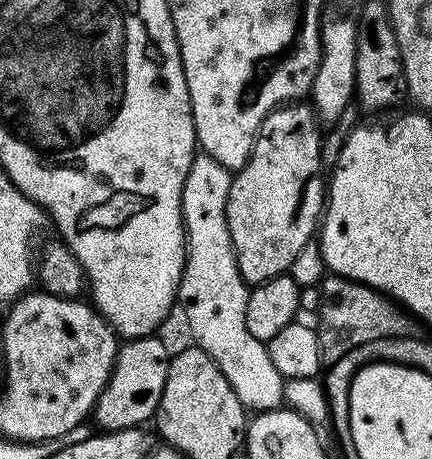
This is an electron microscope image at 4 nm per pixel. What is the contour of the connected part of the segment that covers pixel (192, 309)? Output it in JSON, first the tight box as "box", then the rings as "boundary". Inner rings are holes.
{"box":[177,153,286,412],"boundary":[[[198,153],[192,160],[183,185],[183,221],[185,232],[185,262],[182,279],[179,281],[177,300],[184,311],[193,344],[215,361],[215,365],[225,375],[233,387],[239,401],[247,410],[264,412],[279,408],[284,402],[286,379],[270,359],[267,344],[251,335],[246,326],[246,303],[249,286],[237,269],[236,253],[230,239],[229,223],[226,219],[226,203],[232,186],[231,172],[205,153]]]}

